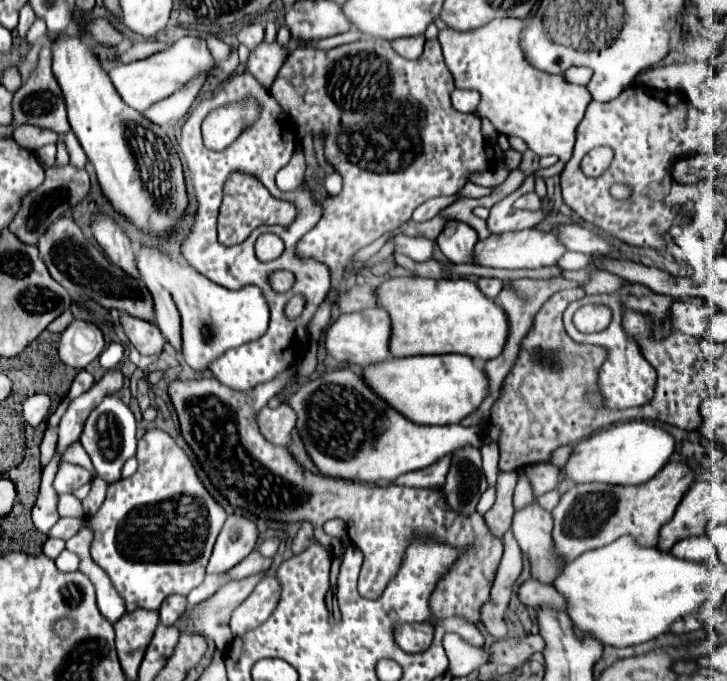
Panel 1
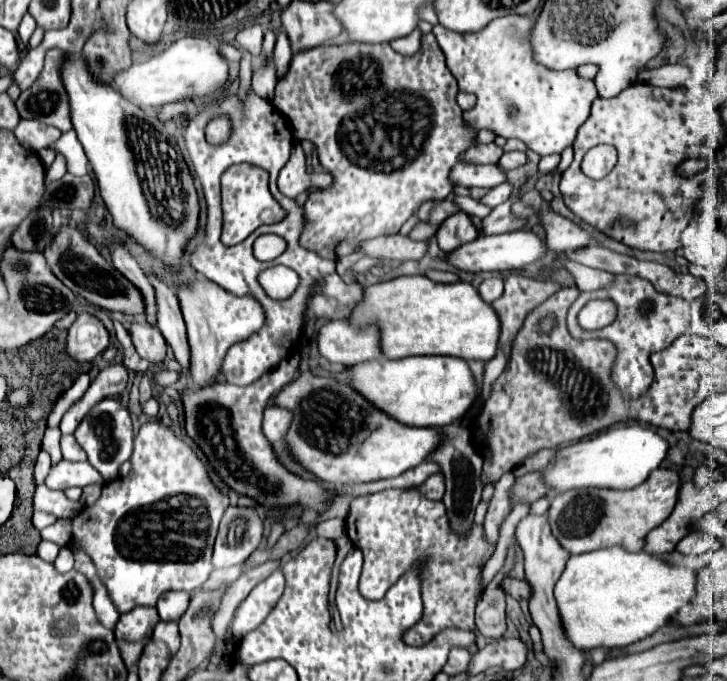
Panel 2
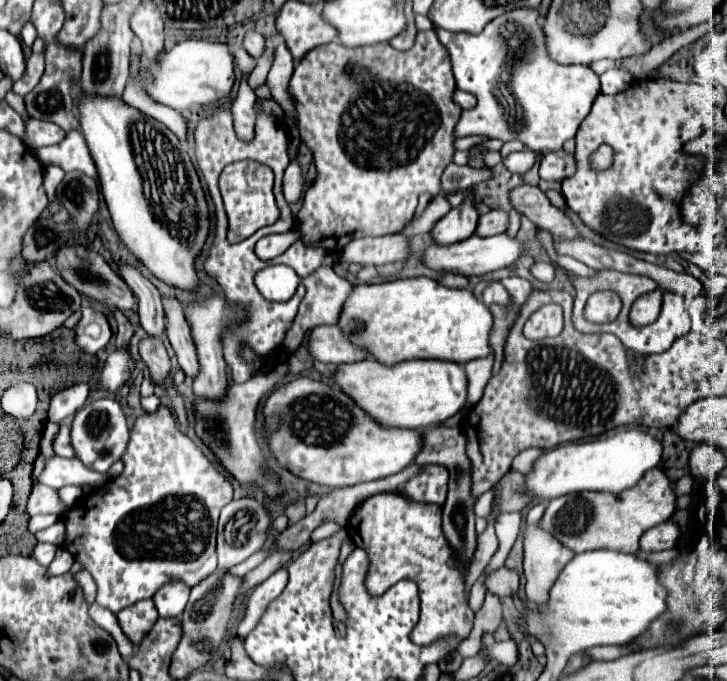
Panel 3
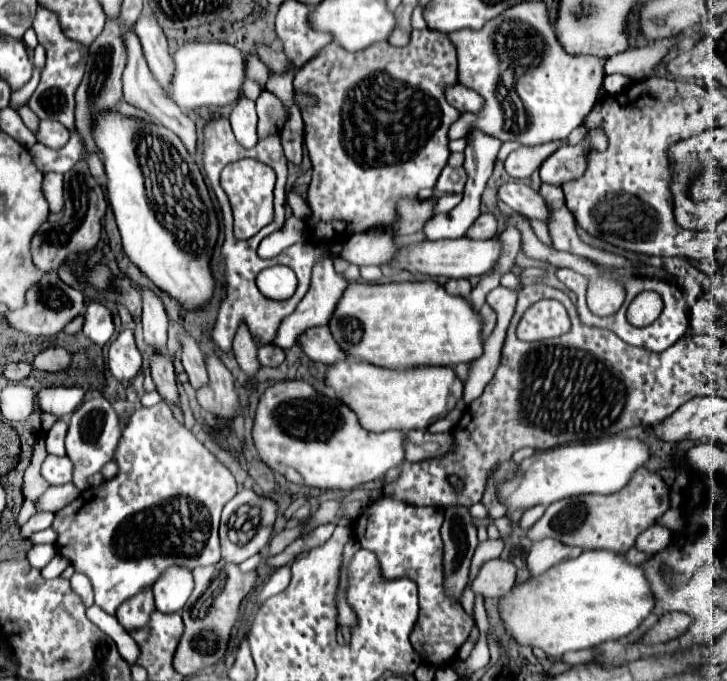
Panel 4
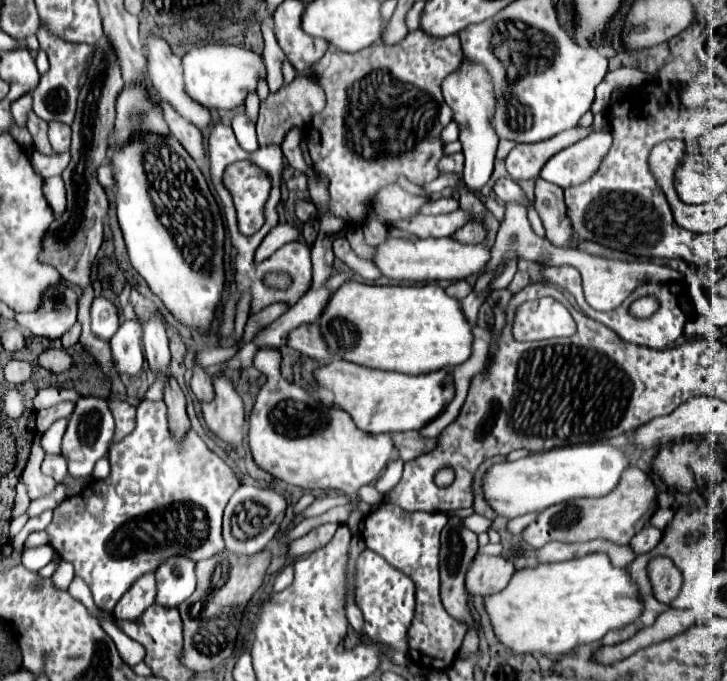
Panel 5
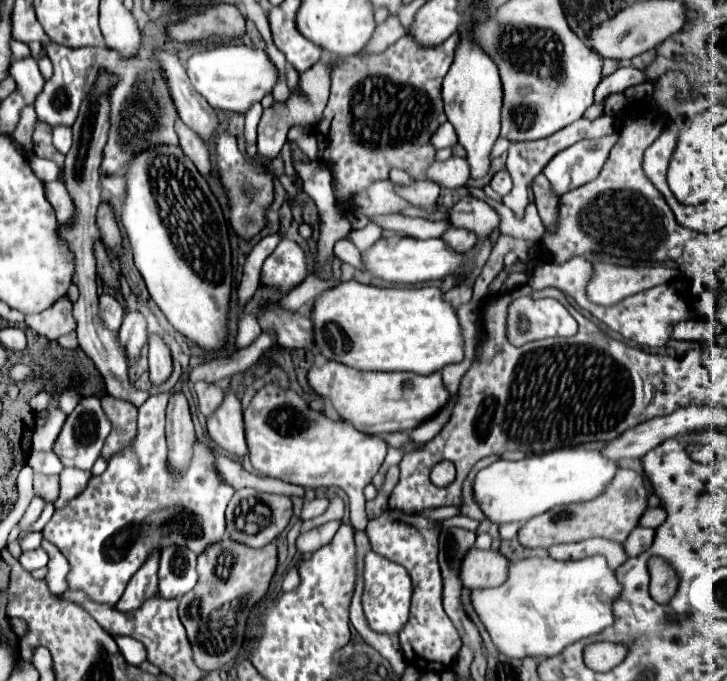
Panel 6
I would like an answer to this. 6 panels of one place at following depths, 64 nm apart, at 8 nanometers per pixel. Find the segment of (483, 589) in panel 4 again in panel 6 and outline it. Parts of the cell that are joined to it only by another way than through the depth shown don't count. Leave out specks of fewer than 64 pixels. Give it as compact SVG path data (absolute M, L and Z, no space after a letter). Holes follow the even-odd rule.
M472 548L462 562L460 580L468 590L496 588L498 584L504 584L506 578L508 578L508 560L498 552Z

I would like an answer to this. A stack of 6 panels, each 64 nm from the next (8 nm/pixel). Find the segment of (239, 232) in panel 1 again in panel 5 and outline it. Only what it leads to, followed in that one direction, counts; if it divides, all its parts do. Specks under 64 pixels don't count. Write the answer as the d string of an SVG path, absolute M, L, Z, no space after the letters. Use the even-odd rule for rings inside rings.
M242 160L236 164L230 164L224 172L224 186L232 194L234 206L236 206L236 218L238 208L244 210L246 202L262 204L266 206L266 200L270 196L270 176L266 172L260 172L260 166Z

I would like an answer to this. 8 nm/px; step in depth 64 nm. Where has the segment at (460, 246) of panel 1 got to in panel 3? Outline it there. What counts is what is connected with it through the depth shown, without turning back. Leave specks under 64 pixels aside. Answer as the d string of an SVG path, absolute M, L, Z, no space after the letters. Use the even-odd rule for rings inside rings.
M468 196L468 200L462 206L452 208L432 228L432 236L434 236L436 244L442 244L442 246L456 244L456 242L462 242L462 240L474 236L476 224L478 224L478 212L472 206L472 196Z

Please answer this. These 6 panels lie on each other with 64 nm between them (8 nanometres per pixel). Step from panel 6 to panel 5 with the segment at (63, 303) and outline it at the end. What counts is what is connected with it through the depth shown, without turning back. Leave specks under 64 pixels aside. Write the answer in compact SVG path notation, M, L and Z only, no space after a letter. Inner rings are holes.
M64 282L52 284L42 296L42 304L36 312L16 314L16 324L28 330L34 336L42 338L60 338L76 322L78 312L78 294L68 288Z

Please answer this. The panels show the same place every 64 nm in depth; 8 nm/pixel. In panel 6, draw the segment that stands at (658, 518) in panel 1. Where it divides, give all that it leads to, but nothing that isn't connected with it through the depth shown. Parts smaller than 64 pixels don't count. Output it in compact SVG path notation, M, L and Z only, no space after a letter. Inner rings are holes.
M622 468L618 470L616 478L612 480L612 484L606 488L604 494L582 504L576 502L576 504L560 506L540 516L534 516L520 528L518 540L522 546L528 548L548 548L552 544L580 542L594 536L608 538L614 542L624 542L630 536L630 532L640 524L640 518L646 512L646 508L648 508L648 488L642 474L630 468Z

